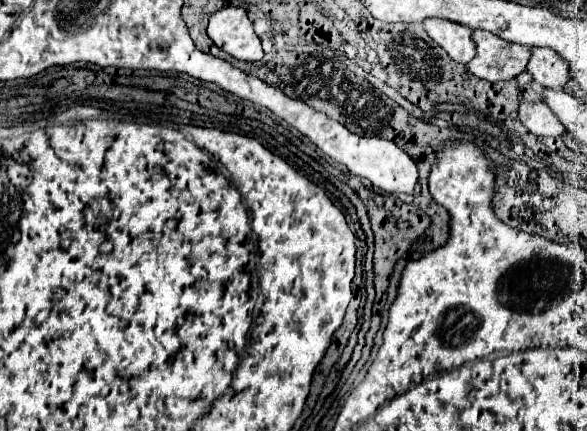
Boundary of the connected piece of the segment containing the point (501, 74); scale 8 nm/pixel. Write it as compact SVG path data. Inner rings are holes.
M474 30L472 40L476 42L476 56L466 64L468 72L496 82L516 78L530 60L530 48L514 42L506 42L492 32Z

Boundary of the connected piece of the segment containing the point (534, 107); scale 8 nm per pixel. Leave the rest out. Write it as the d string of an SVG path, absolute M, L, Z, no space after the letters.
M544 102L536 104L520 104L518 108L520 122L538 138L544 136L562 136L564 126L558 122L558 118L552 114L552 110Z

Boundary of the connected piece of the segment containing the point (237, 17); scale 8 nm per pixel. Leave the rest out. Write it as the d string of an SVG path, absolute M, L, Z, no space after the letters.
M226 6L212 14L208 22L208 36L218 48L238 60L256 62L264 56L260 38L254 32L246 8Z

